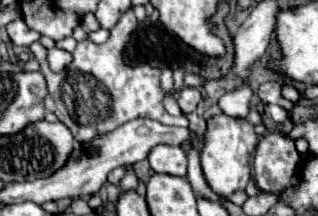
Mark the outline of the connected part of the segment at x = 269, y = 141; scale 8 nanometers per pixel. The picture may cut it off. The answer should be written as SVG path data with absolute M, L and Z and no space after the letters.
M268 131L260 137L254 155L254 179L262 191L280 193L290 185L290 177L300 165L294 139L282 131Z

